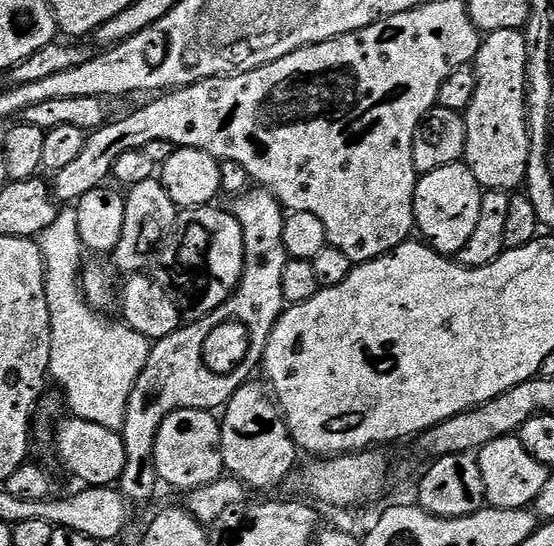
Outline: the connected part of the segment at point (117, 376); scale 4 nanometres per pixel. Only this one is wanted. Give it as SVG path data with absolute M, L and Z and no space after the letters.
M61 208L58 219L54 219L54 223L50 223L50 227L40 233L38 244L40 254L44 257L46 307L50 307L48 371L51 380L60 384L59 392L72 417L98 423L98 427L123 430L130 391L134 391L134 383L138 383L138 375L142 375L146 367L153 342L119 320L108 322L104 318L107 316L89 305L82 284L86 250L78 235L75 208Z

